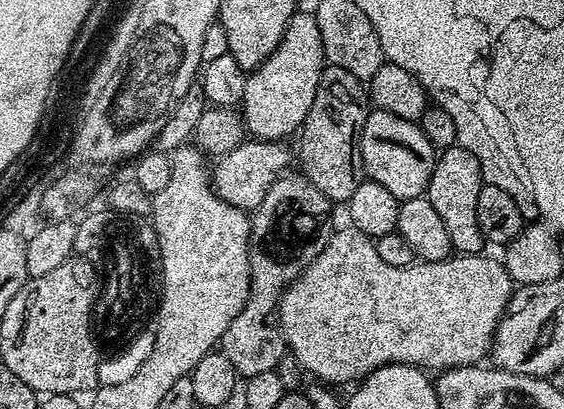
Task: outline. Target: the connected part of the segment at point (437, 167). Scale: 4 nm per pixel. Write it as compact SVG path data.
M453 146L441 149L434 162L432 178L426 187L425 197L432 210L440 214L440 219L448 230L451 249L464 256L473 256L483 251L484 239L477 224L477 202L483 183L480 162L476 162L475 156L468 154L468 150Z

